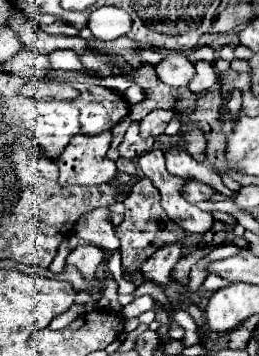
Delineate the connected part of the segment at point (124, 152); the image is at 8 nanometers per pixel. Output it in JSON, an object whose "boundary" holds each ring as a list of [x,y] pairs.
{"boundary":[[[133,122],[133,124],[129,126],[129,130],[127,130],[123,142],[119,144],[119,154],[121,154],[123,158],[135,160],[135,158],[139,158],[141,154],[149,152],[149,150],[153,148],[153,142],[155,142],[153,138],[143,140],[143,138],[139,136],[139,124]]]}

